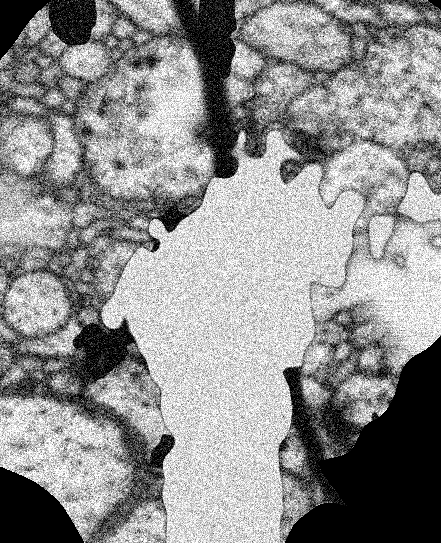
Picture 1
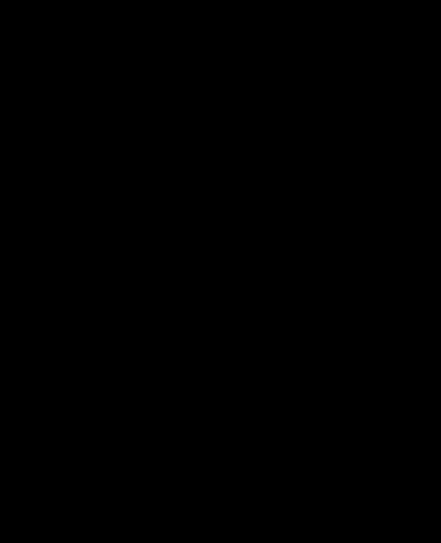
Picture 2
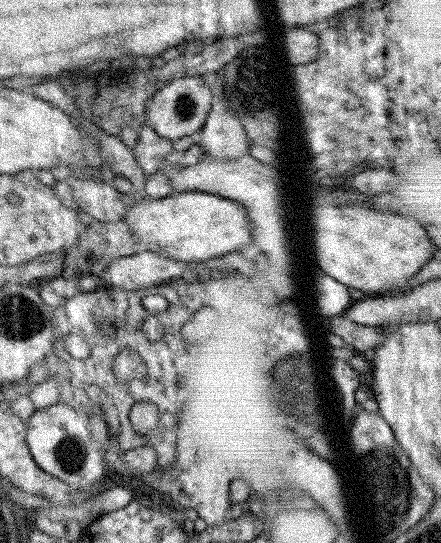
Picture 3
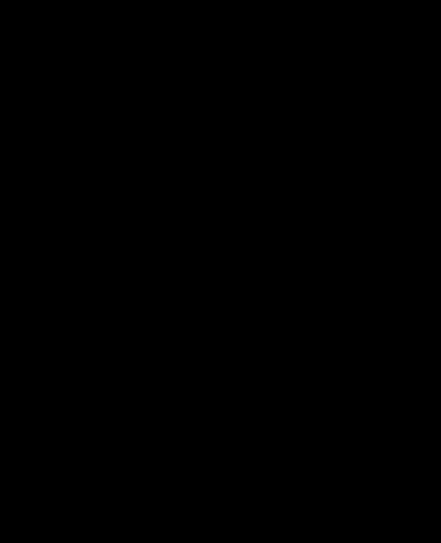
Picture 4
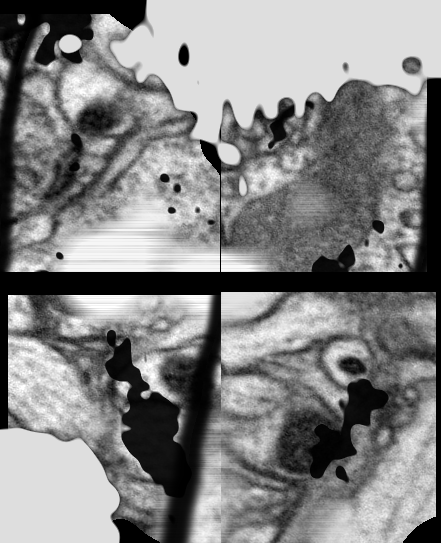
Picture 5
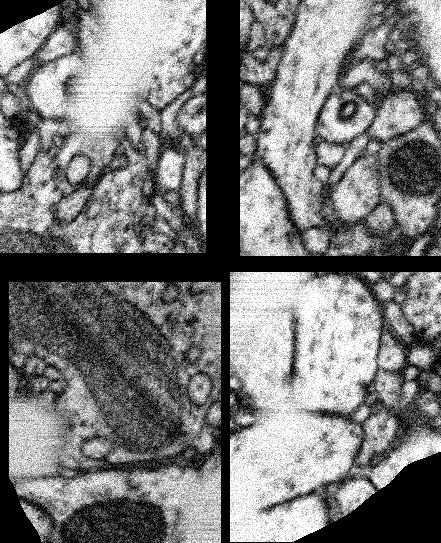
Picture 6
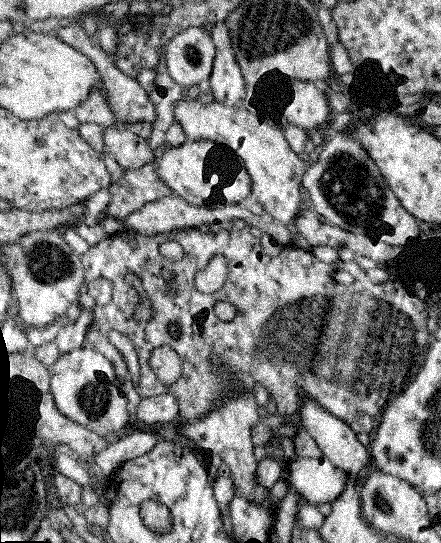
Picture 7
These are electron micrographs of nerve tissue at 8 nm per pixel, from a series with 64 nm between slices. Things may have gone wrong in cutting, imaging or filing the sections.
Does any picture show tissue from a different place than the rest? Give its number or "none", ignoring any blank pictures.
1

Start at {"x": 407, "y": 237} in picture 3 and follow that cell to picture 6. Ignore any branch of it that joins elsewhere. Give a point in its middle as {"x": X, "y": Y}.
{"x": 338, "y": 319}

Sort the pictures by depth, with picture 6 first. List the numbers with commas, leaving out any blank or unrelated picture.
6, 5, 7, 3

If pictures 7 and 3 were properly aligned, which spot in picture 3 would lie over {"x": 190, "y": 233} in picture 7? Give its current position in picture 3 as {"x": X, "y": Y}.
{"x": 175, "y": 286}

